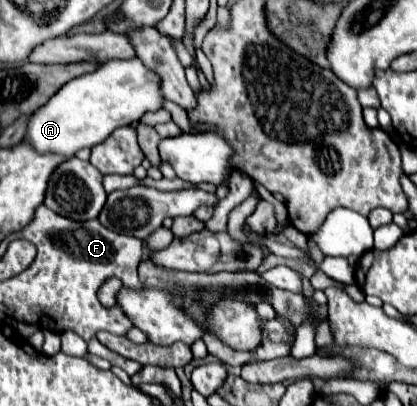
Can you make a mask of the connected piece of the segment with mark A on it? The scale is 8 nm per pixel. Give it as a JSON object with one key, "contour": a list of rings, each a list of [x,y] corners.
{"contour":[[[137,57],[113,59],[103,63],[97,71],[65,83],[49,103],[29,119],[25,141],[33,143],[37,151],[53,151],[69,157],[83,147],[103,143],[115,129],[135,125],[145,113],[159,111],[161,107],[163,93],[159,75],[147,69]]]}

